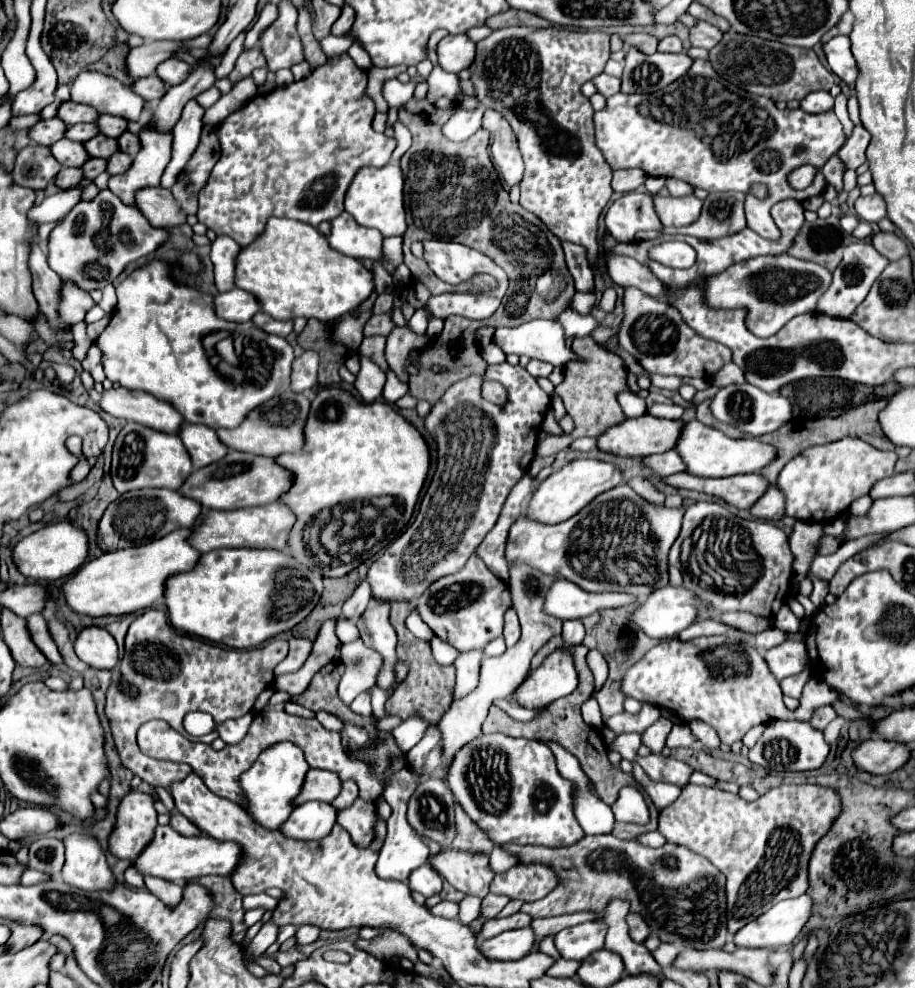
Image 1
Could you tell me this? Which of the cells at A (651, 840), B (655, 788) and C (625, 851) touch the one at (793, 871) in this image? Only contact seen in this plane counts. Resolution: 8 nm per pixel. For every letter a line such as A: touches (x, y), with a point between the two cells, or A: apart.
A: touches (662, 834)
B: touches (672, 802)
C: touches (718, 869)

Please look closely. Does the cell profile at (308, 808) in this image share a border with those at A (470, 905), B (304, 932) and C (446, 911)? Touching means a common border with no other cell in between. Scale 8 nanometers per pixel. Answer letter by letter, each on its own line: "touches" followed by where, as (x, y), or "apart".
A: apart
B: apart
C: apart

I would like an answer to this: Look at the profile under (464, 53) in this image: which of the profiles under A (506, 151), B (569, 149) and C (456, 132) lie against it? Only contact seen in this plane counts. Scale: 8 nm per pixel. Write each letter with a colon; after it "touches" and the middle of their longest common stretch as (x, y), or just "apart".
A: apart
B: touches (475, 56)
C: apart

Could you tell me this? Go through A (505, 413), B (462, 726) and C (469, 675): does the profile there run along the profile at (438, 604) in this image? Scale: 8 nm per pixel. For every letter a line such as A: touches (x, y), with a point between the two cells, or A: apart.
A: touches (444, 575)
B: touches (510, 594)
C: touches (472, 650)

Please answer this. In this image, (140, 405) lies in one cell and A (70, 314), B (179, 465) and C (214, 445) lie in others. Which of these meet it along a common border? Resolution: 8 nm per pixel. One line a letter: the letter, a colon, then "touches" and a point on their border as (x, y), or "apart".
A: apart
B: touches (152, 428)
C: touches (180, 427)

